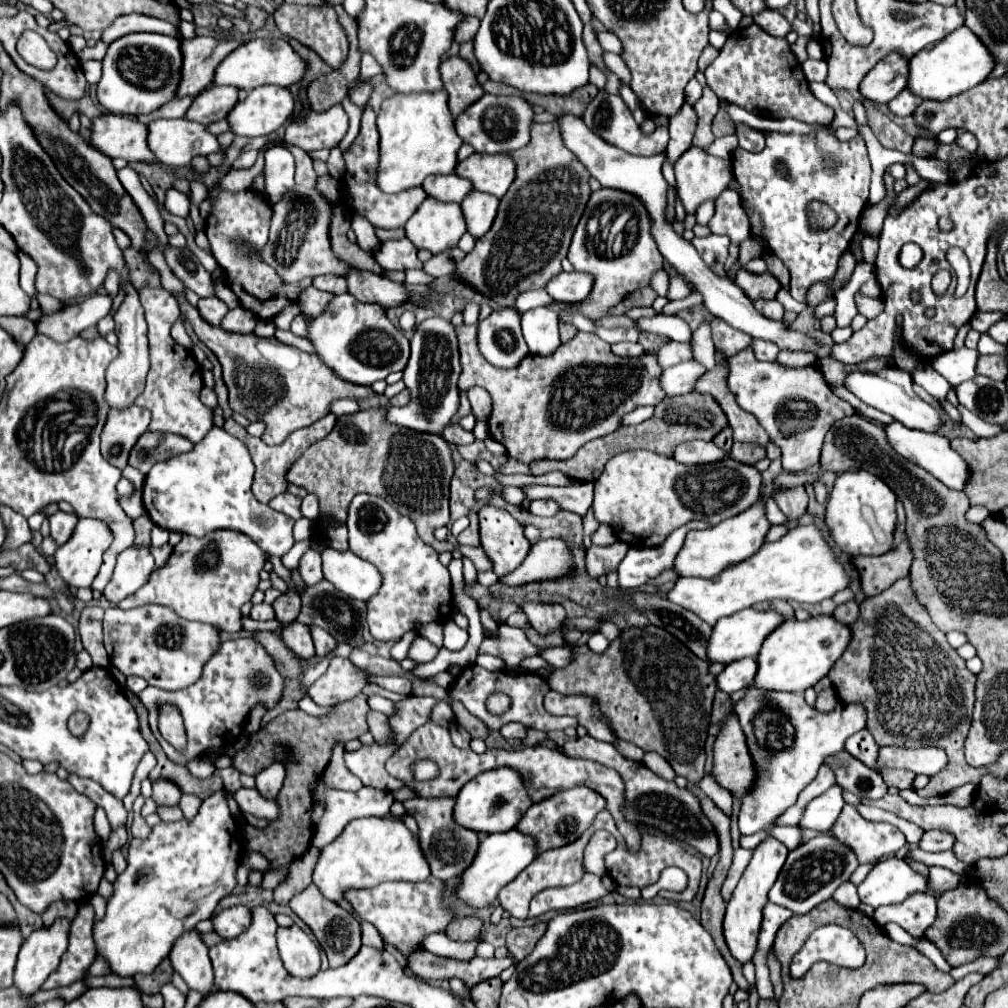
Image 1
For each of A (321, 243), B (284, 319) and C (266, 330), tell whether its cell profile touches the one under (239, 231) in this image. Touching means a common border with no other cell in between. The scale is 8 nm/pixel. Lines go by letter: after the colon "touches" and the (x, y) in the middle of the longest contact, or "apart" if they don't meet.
A: touches (279, 274)
B: touches (283, 308)
C: touches (264, 319)

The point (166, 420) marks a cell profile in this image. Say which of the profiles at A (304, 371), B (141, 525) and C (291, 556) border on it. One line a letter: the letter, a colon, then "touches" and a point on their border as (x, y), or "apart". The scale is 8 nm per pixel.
A: touches (177, 304)
B: apart
C: apart

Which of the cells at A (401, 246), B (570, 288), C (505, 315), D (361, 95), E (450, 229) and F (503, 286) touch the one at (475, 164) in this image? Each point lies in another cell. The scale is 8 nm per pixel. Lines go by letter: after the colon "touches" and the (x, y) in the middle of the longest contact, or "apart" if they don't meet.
A: apart
B: apart
C: apart
D: apart
E: apart
F: touches (514, 174)

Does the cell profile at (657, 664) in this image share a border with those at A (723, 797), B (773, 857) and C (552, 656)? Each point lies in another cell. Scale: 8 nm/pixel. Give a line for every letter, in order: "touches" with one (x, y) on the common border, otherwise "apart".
A: touches (711, 798)
B: touches (724, 937)
C: touches (570, 663)

